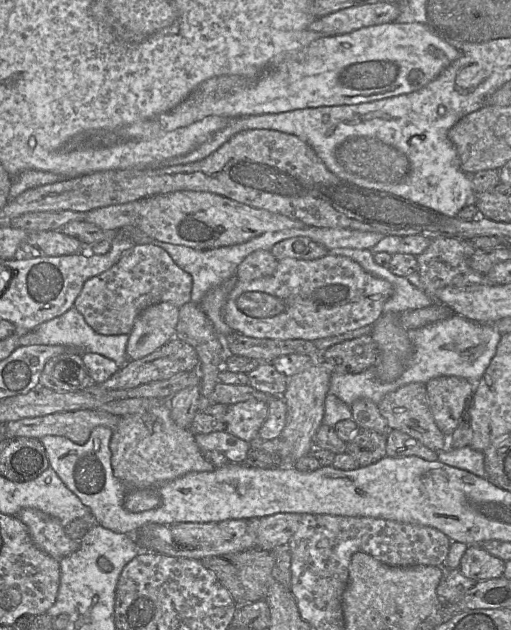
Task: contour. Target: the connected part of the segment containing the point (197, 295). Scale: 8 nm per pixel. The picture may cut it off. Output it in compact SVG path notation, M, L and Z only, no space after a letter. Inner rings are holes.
M292 228L281 231L266 232L252 238L245 243L213 249L194 249L185 245L172 244L156 240L145 235L142 235L142 241L152 243L163 248L180 268L191 275L193 280L191 301L200 304L200 301L209 290L236 275L238 266L249 254L260 249L271 250L271 248L276 243L291 237L305 235L305 232L307 232L307 229L303 228Z

